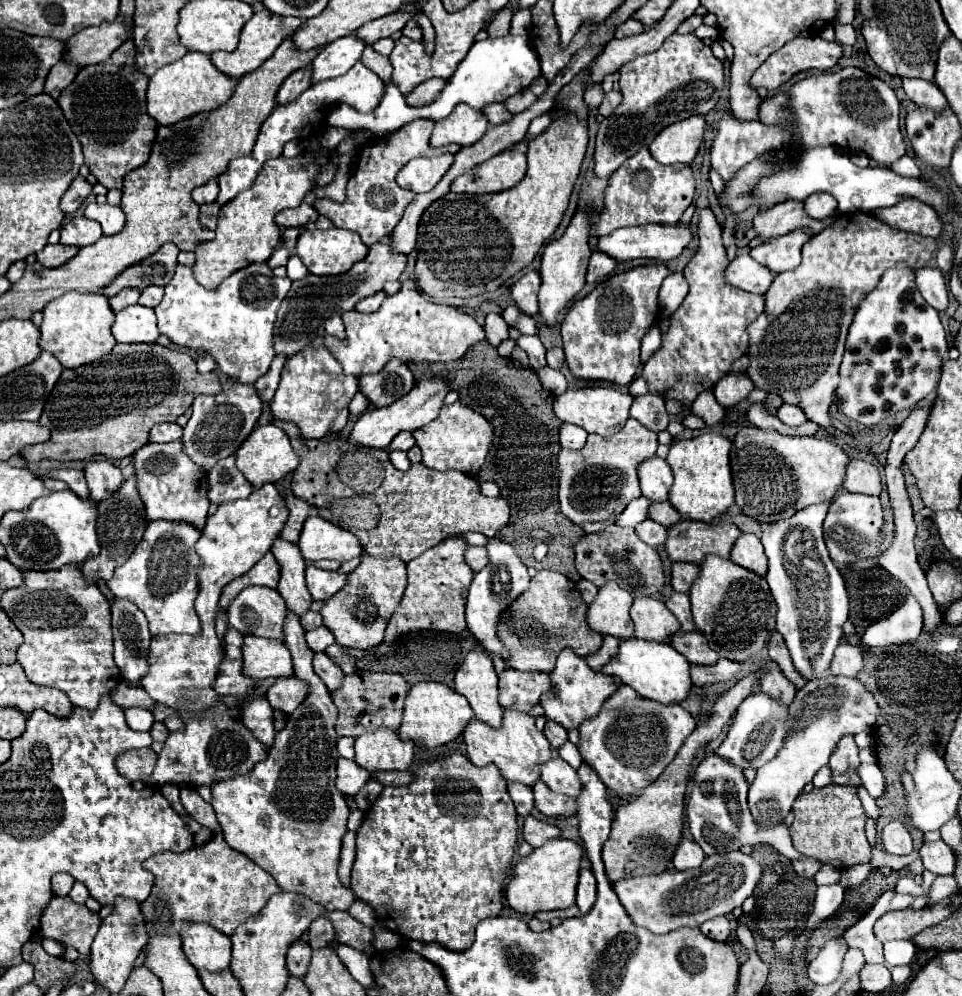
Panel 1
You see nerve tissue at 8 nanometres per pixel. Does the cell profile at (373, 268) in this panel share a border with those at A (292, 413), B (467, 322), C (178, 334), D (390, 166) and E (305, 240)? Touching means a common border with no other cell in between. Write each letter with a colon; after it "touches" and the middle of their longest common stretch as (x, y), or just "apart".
A: touches (298, 351)
B: touches (343, 326)
C: touches (275, 319)
D: touches (379, 241)
E: touches (345, 271)

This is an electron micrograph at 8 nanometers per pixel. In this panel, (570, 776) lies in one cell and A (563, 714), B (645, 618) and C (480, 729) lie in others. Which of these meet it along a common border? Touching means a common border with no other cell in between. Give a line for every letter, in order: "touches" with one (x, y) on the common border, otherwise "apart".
A: apart
B: apart
C: touches (542, 766)

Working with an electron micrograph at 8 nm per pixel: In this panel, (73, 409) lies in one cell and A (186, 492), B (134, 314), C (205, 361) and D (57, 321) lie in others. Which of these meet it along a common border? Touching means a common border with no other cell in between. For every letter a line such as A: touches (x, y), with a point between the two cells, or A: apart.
A: touches (140, 447)
B: touches (137, 342)
C: touches (199, 371)
D: touches (92, 361)

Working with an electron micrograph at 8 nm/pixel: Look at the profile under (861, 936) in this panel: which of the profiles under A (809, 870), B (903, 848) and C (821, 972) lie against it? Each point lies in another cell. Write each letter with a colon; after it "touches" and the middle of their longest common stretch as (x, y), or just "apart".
A: apart
B: apart
C: touches (845, 941)

